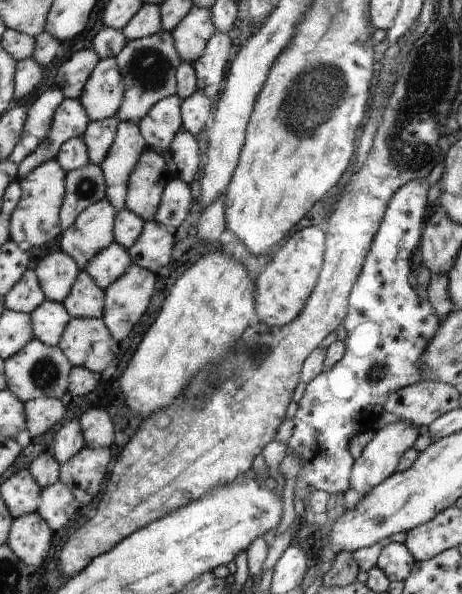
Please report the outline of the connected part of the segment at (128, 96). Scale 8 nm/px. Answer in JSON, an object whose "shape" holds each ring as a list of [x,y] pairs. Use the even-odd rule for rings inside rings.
{"shape":[[[159,31],[142,39],[128,40],[114,56],[125,84],[125,100],[117,114],[119,121],[138,125],[153,110],[159,100],[167,99],[177,92],[177,72],[181,66],[173,32]]]}

